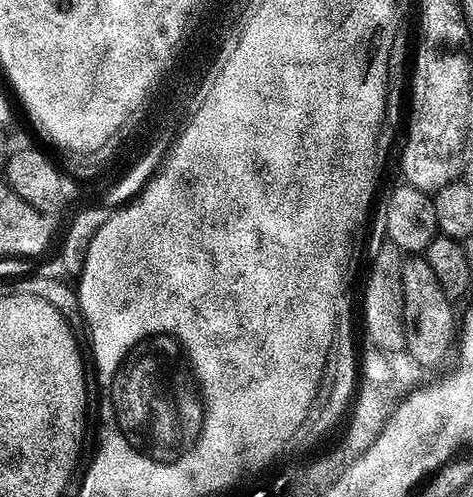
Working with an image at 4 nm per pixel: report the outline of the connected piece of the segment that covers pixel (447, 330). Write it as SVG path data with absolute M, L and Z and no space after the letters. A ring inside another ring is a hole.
M407 257L403 261L403 321L405 337L409 338L409 351L420 359L424 369L436 368L439 358L451 333L451 317L454 315L453 301L444 295L437 273L429 269L425 257Z

